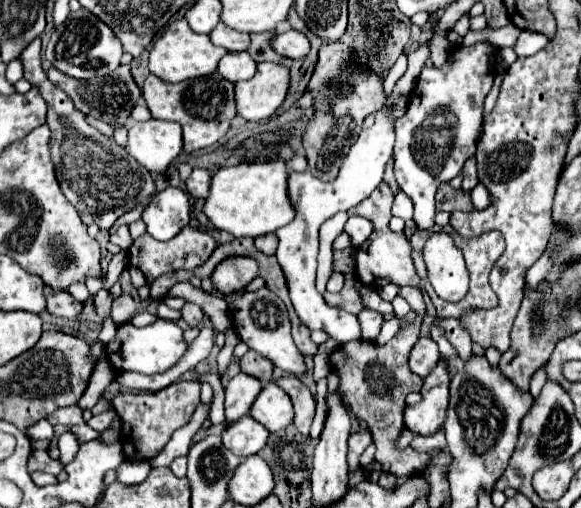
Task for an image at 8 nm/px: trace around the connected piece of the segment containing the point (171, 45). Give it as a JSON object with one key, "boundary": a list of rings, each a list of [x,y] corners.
{"boundary":[[[180,19],[176,23],[170,25],[170,29],[154,43],[152,51],[150,51],[150,73],[168,81],[168,83],[180,83],[192,77],[202,77],[202,75],[210,75],[216,71],[218,61],[226,55],[228,51],[222,47],[212,45],[208,35],[200,35],[190,31],[186,19]]]}

